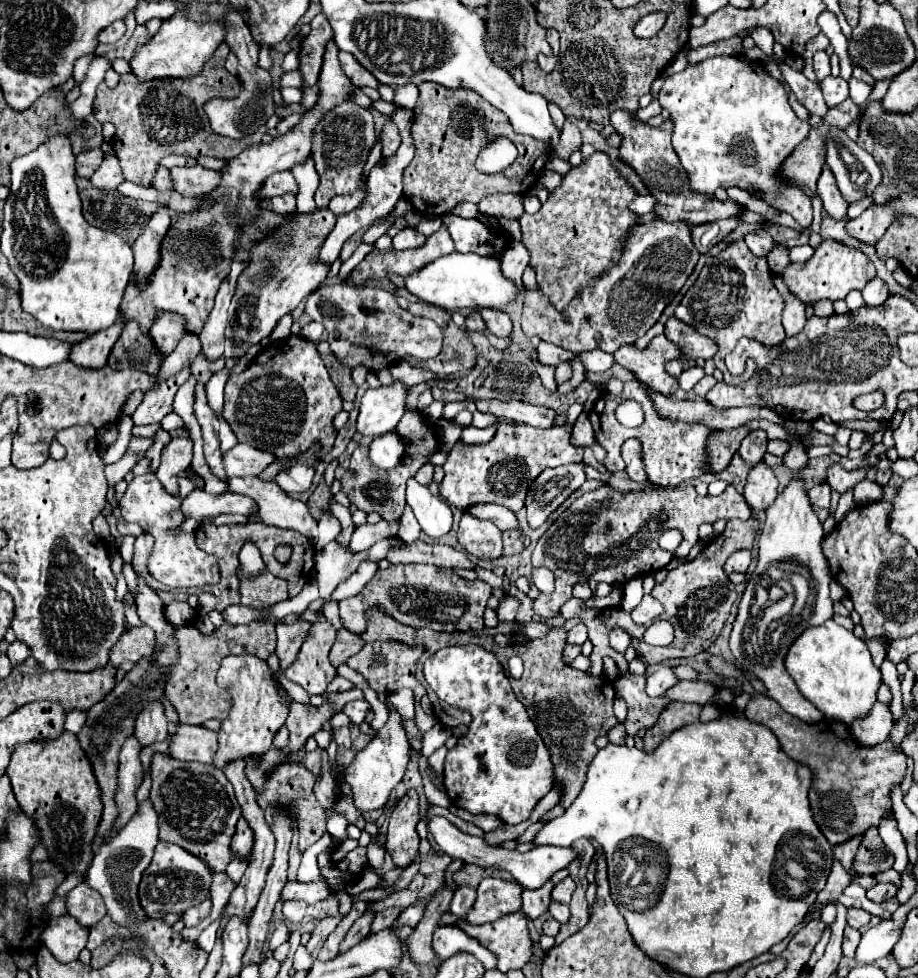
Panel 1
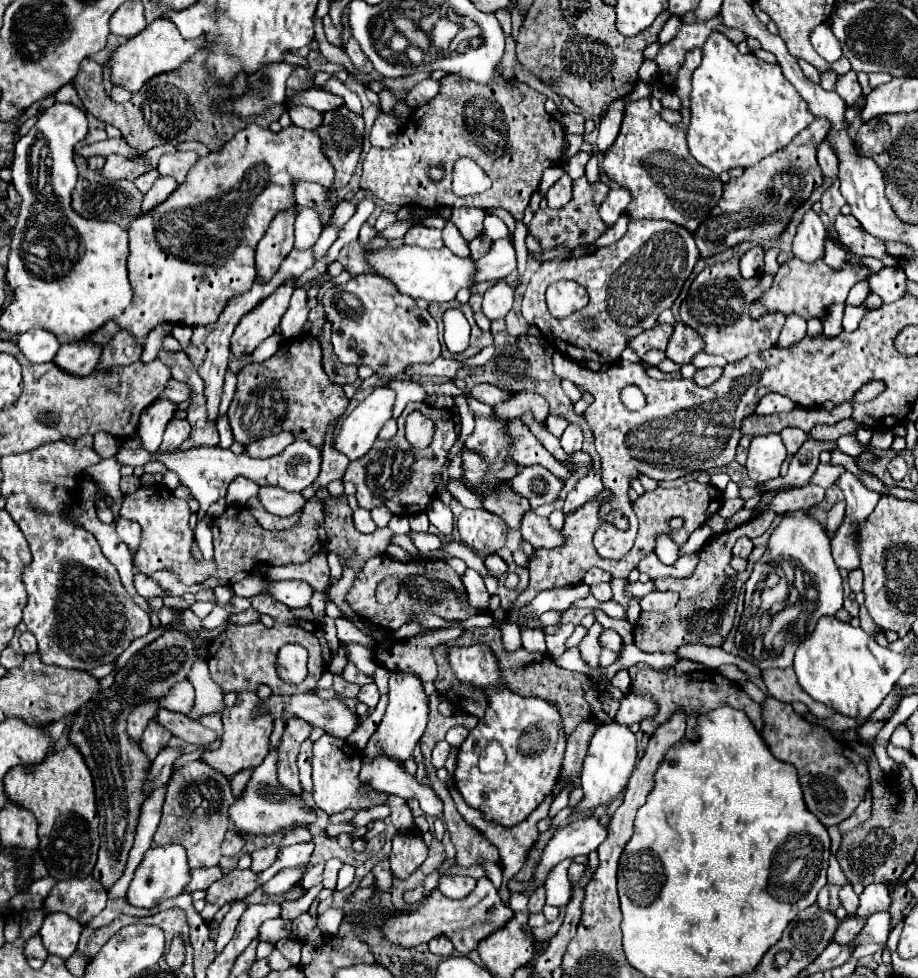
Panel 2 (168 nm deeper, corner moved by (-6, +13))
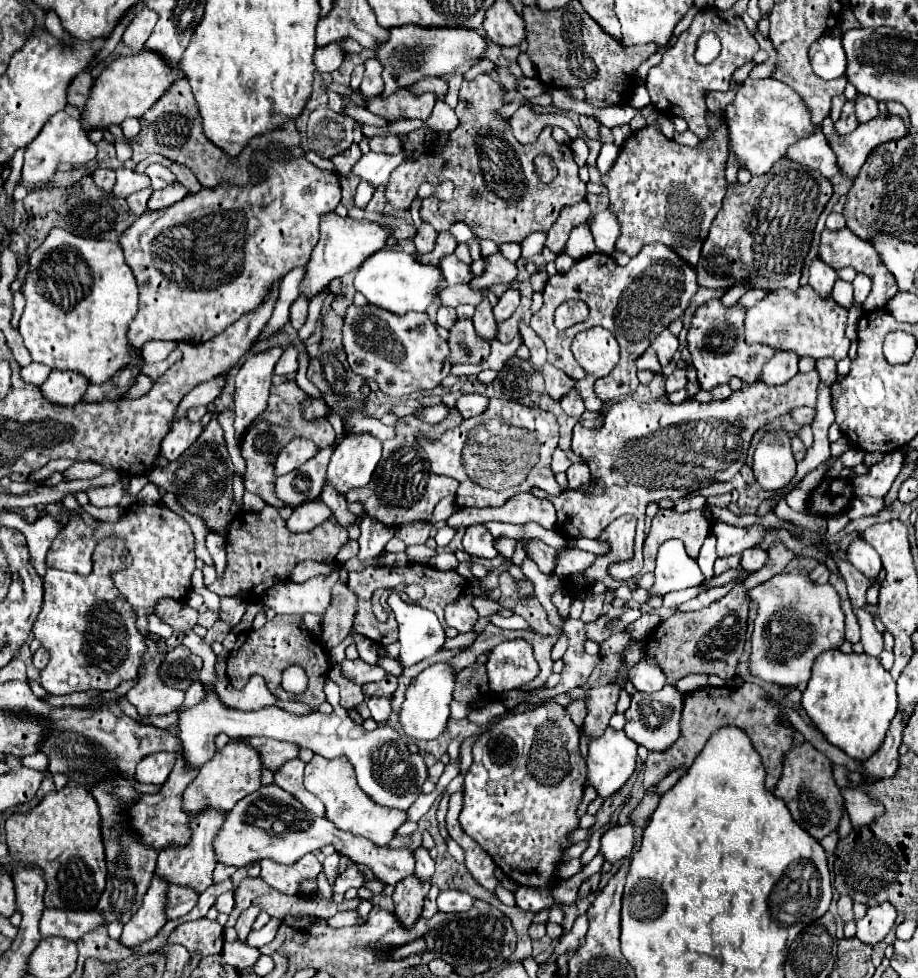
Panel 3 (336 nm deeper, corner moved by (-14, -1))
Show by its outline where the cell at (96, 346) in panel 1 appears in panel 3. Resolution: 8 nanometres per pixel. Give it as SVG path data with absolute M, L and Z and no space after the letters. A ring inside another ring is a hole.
M54 370L50 372L48 380L40 386L40 392L42 392L42 398L50 404L74 406L80 402L86 388L88 384L86 384L86 378L82 378L82 374L70 374L68 370L66 372Z

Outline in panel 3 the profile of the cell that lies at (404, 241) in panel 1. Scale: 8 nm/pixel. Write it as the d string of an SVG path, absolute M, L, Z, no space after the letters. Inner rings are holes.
M454 254L446 256L446 258L442 260L440 268L442 268L444 278L446 278L446 282L448 282L450 286L454 286L454 284L468 284L468 282L474 278L474 276L470 274L470 266L464 264L464 262L460 262Z

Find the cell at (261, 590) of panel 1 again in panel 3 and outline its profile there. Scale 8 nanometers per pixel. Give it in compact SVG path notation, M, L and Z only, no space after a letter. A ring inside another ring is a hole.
M288 616L288 622L266 622L260 630L246 630L238 634L236 648L228 656L226 676L236 690L242 690L254 674L260 674L266 680L266 686L272 694L276 694L282 700L292 700L292 694L288 694L280 684L280 676L288 666L300 666L308 676L308 688L298 700L302 700L312 708L318 708L322 702L326 702L322 688L330 668L328 656L326 652L322 652L322 646L318 644L318 640L311 632L306 630L306 626L302 624L302 618L298 616Z

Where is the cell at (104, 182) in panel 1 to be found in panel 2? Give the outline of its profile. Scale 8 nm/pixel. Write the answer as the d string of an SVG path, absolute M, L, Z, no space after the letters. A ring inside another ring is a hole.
M170 142L160 145L150 152L146 152L146 156L138 158L138 160L128 160L124 156L118 156L118 154L110 154L106 158L106 164L104 168L100 170L106 178L114 178L114 180L120 180L120 178L126 178L126 180L136 180L138 176L146 174L148 170L154 170L158 168L158 160L164 153L174 153L177 149Z

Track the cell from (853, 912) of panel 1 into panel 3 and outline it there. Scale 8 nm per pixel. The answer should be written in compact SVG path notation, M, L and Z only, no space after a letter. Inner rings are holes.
M840 896L840 898L838 898L838 916L840 916L844 922L852 920L852 900L850 900L850 898L846 898L846 896Z

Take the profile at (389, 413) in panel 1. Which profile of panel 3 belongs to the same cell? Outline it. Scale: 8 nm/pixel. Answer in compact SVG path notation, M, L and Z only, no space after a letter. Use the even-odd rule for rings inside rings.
M370 434L346 436L328 462L326 486L332 486L338 494L366 486L380 460L380 452L382 442L370 438Z

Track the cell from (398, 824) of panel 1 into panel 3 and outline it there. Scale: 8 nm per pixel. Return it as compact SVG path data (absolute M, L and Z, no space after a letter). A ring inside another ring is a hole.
M416 876L404 878L402 882L396 884L396 890L392 894L394 916L398 918L398 922L402 922L404 928L416 924L428 890L430 890L430 882L418 882Z

